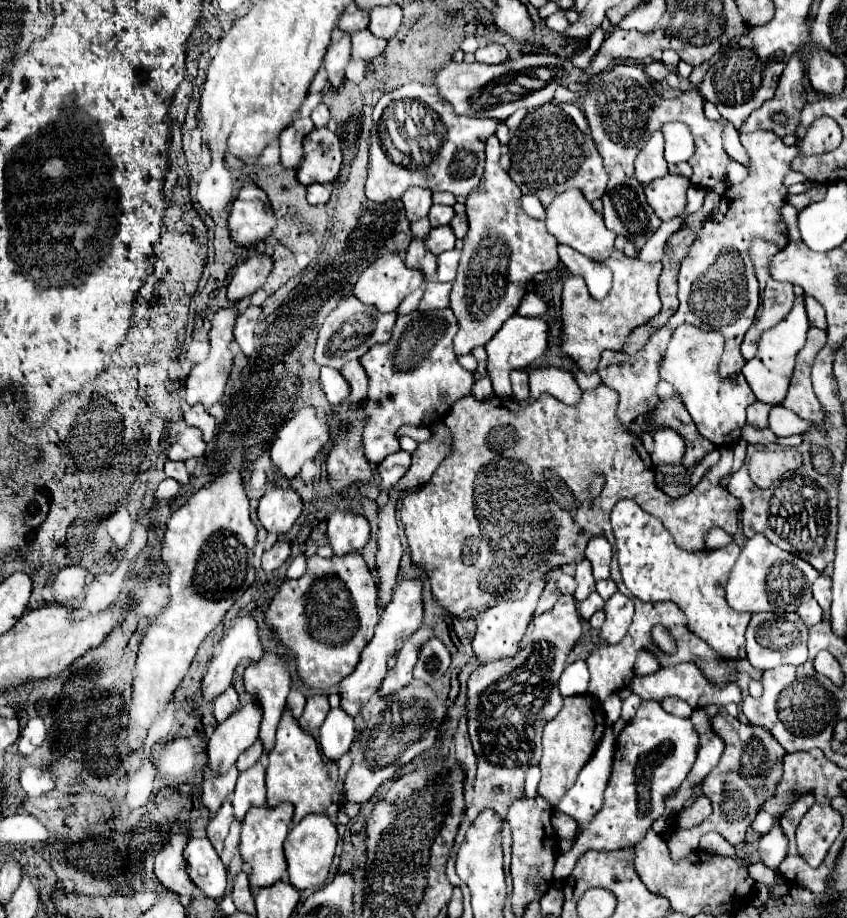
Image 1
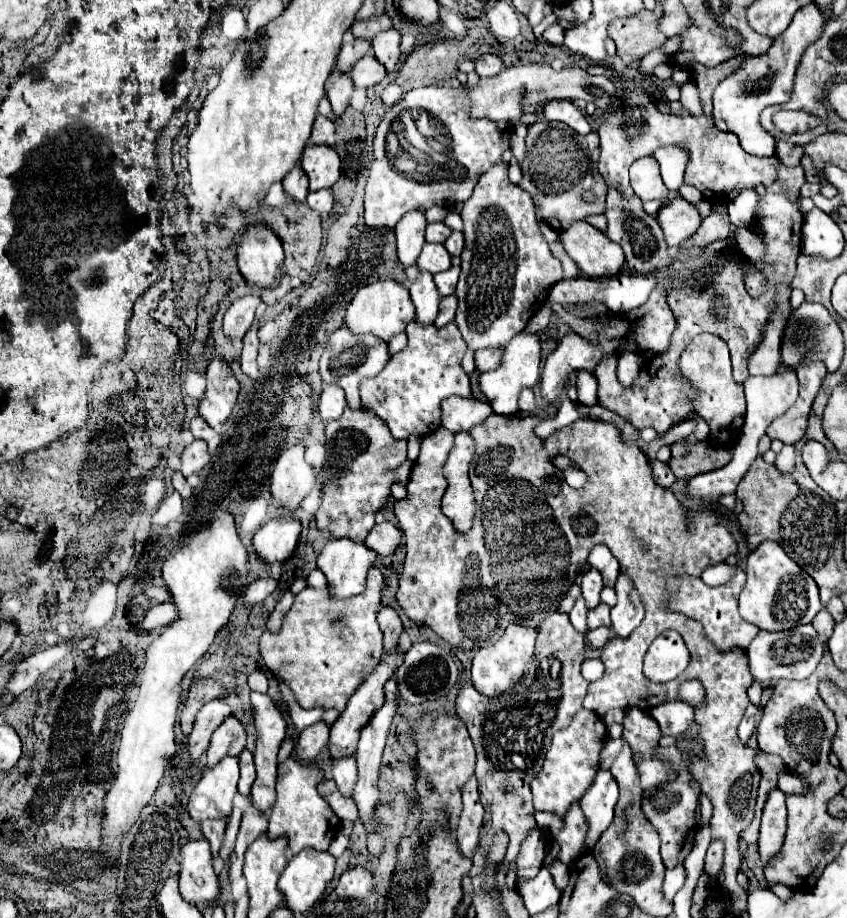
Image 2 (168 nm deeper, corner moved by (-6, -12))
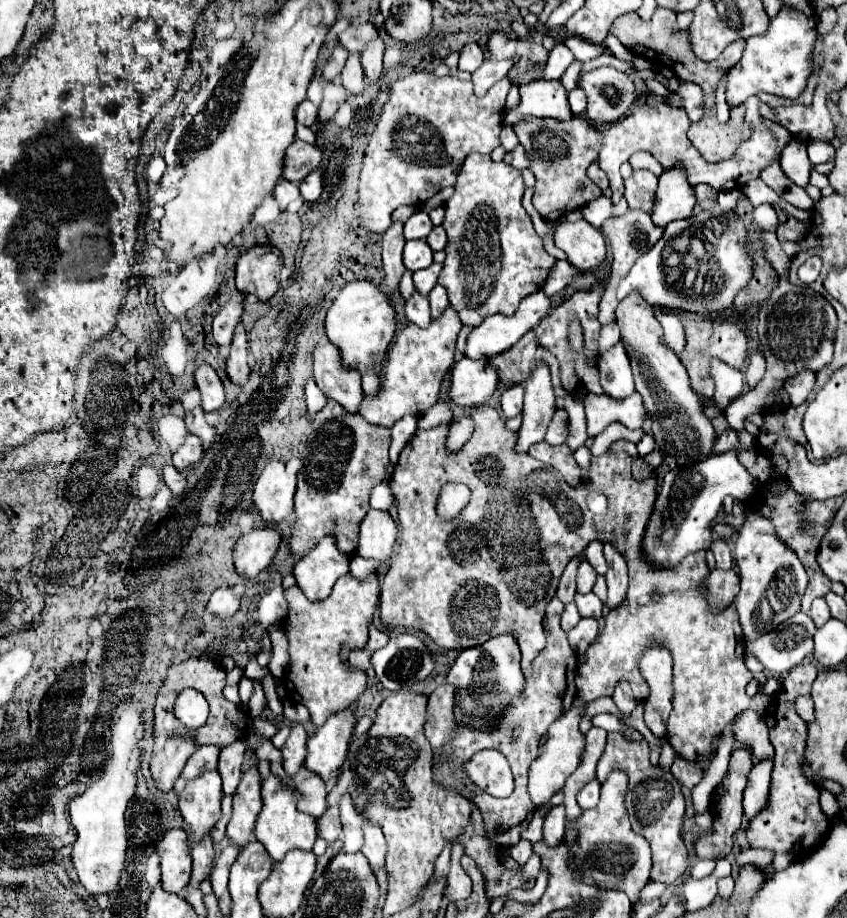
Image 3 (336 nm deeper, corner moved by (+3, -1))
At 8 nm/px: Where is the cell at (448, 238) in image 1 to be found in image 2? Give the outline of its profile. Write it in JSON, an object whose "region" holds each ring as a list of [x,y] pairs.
{"region":[[[424,244],[418,260],[416,260],[418,272],[430,272],[430,274],[438,274],[450,268],[450,256],[448,252],[444,252],[442,244]]]}

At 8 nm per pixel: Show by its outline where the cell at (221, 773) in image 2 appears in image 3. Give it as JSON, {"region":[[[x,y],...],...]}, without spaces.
{"region":[[[207,771],[191,781],[179,795],[179,811],[191,827],[191,843],[199,841],[205,833],[211,831],[215,821],[221,817],[221,777],[219,771]]]}

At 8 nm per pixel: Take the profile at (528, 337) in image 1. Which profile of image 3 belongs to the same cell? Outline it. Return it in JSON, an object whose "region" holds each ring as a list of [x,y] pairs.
{"region":[[[461,357],[451,369],[449,397],[463,407],[485,405],[499,385],[499,369],[489,361],[471,361]]]}

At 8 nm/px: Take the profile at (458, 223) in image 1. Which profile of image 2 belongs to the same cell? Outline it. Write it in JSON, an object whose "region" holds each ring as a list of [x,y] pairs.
{"region":[[[452,232],[448,236],[448,240],[444,242],[444,248],[448,250],[450,256],[460,256],[460,252],[464,248],[464,234],[462,232]]]}

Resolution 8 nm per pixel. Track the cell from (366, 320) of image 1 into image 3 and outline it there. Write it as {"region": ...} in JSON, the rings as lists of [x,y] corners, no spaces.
{"region":[[[331,341],[315,347],[313,369],[319,389],[323,389],[329,399],[341,403],[349,413],[357,413],[357,407],[363,399],[361,373],[357,369],[343,369],[343,359]]]}

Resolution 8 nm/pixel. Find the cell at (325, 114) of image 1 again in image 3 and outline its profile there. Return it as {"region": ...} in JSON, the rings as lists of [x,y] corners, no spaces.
{"region":[[[305,99],[305,101],[297,107],[295,117],[297,117],[297,123],[301,123],[301,125],[305,125],[305,127],[311,127],[311,125],[317,123],[317,107],[315,107],[309,99]]]}

